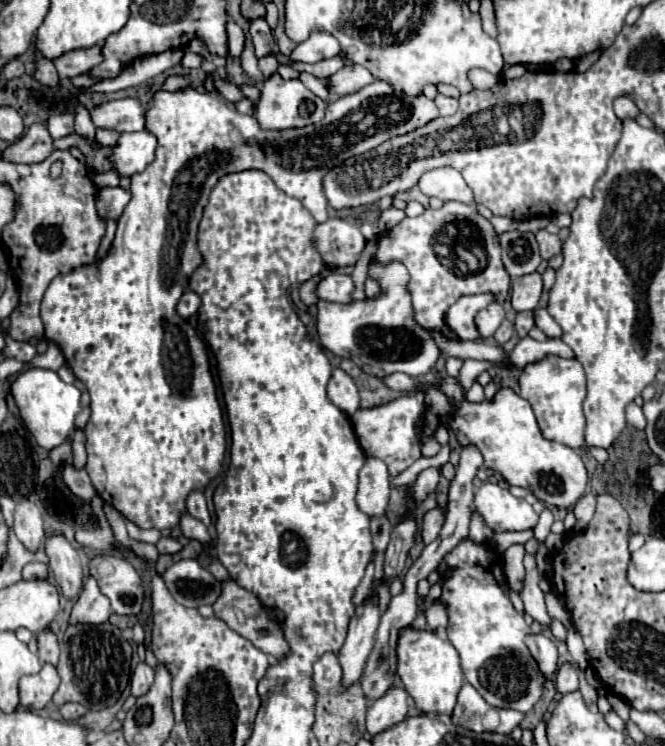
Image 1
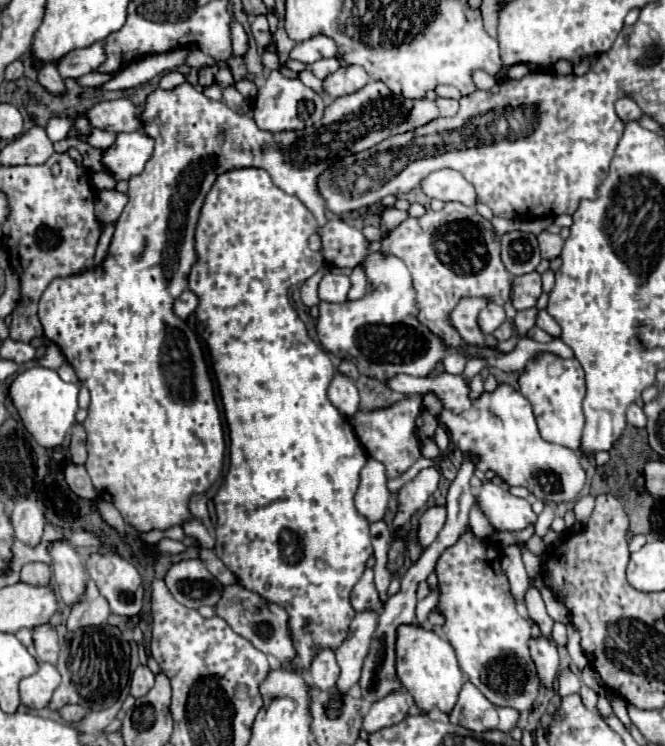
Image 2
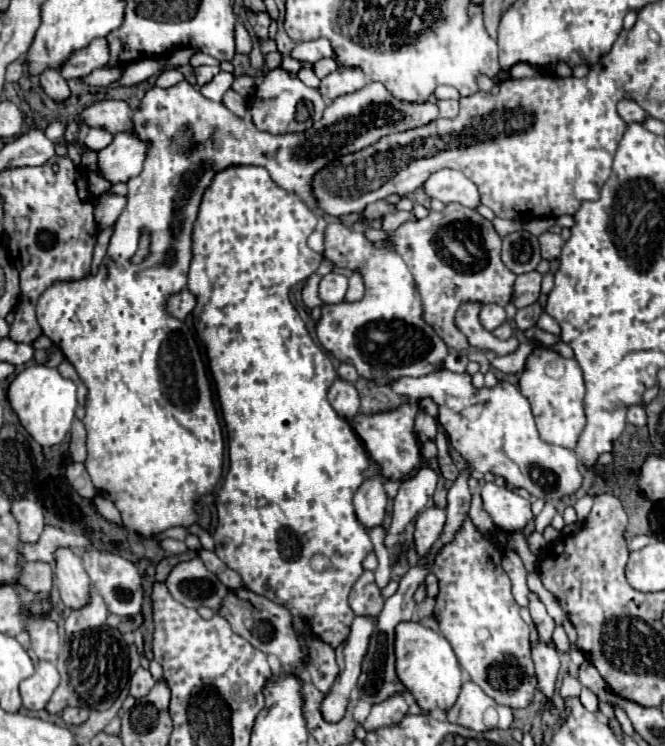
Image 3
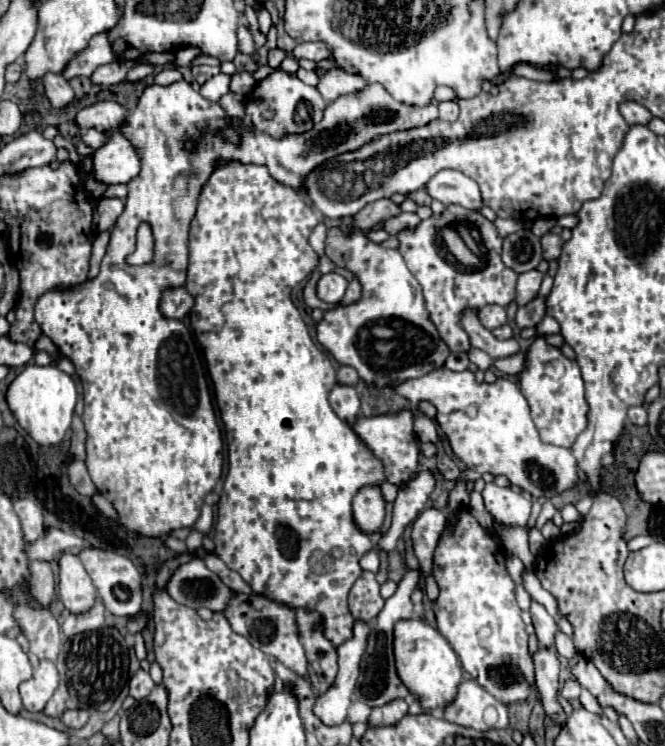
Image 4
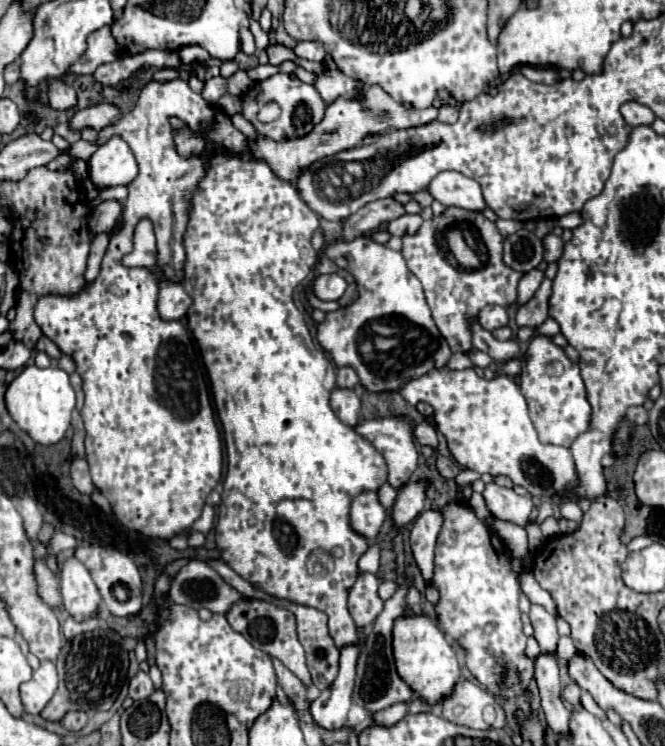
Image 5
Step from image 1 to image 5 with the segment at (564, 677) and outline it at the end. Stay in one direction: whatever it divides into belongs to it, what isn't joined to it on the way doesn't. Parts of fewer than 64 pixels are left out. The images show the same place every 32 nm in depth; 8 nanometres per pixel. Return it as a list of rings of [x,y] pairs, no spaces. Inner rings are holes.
[[[572,682],[572,684],[568,684],[566,688],[564,688],[564,692],[562,692],[562,698],[566,700],[566,702],[570,702],[572,706],[578,706],[580,704],[580,688]]]

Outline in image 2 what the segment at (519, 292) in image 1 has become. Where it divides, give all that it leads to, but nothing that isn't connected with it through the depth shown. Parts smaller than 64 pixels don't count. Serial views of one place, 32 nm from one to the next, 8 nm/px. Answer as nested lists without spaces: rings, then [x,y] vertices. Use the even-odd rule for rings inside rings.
[[[530,272],[530,274],[522,274],[514,278],[512,304],[516,310],[526,310],[536,306],[536,300],[540,294],[542,294],[542,282],[538,272]]]

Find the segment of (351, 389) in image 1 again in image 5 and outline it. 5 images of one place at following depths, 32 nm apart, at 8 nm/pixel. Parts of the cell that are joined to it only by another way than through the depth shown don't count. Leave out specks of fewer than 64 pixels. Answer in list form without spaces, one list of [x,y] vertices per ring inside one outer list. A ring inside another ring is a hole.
[[[336,388],[330,396],[330,408],[346,426],[358,426],[360,422],[360,400],[354,390]]]

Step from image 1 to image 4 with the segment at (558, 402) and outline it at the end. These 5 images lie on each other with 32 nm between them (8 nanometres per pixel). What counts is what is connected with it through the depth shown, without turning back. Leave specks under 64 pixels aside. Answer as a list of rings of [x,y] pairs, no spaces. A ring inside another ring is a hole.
[[[536,336],[528,346],[526,364],[520,374],[520,388],[530,404],[530,414],[542,442],[570,448],[578,434],[586,430],[588,404],[584,398],[584,380],[580,376],[580,368],[576,360],[568,360],[560,348],[550,346],[542,336]]]

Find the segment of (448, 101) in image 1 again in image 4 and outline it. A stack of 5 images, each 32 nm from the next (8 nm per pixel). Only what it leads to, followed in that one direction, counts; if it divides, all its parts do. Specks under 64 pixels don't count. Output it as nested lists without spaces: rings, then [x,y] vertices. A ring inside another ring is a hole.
[[[440,102],[440,118],[446,122],[454,122],[458,118],[458,104],[456,102]]]

